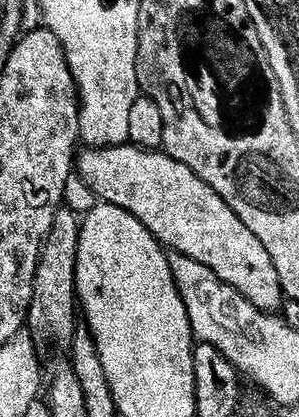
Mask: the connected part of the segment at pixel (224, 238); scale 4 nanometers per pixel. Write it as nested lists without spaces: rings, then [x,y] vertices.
[[[132,144],[115,148],[86,147],[75,160],[76,175],[97,188],[98,201],[127,210],[169,252],[187,254],[203,262],[227,286],[239,290],[247,302],[270,314],[280,313],[283,305],[279,274],[267,254],[267,246],[243,226],[239,214],[207,182],[203,182],[183,162],[175,162],[164,150],[148,152]]]

